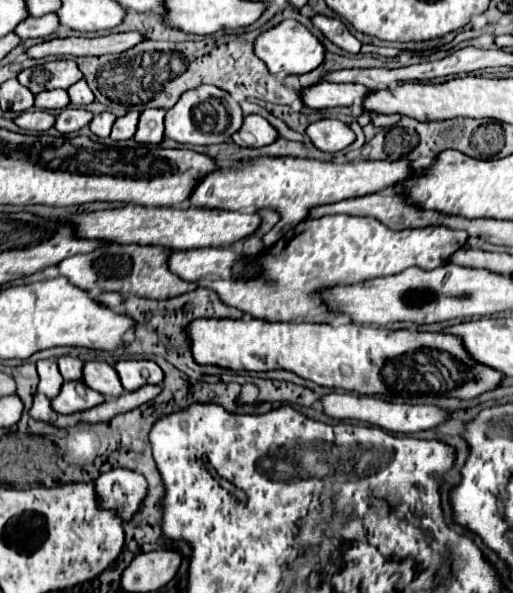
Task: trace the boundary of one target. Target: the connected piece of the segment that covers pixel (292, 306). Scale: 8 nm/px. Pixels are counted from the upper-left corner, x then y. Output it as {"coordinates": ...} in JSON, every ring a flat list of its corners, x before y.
{"coordinates":[[333,214,333,216,323,216,315,220,305,220,303,230,293,234,283,246,283,250,277,252,277,246,267,248,257,262,263,268,263,274,257,280,247,280,239,282,233,278,233,266,239,260,239,254,235,254,229,248,205,248,205,250,181,250,173,252,169,256,169,270,177,274,179,278,187,282,195,282,201,288,215,290,217,296,221,298,223,304,233,306,243,310,245,314,251,314,255,318,263,318,267,322,291,322,299,316,307,316,309,310,313,308,325,308,323,292,335,286,351,286,351,284,361,284,365,280,381,278,381,276,391,276,397,272,403,272,409,266,433,270,437,266,443,266,449,262,451,254,455,254,459,248,467,244,467,234,449,230,443,226,429,226,429,228,415,228,415,230,389,230,385,224,377,222,377,218,361,218,361,216,349,216,349,214]]}

